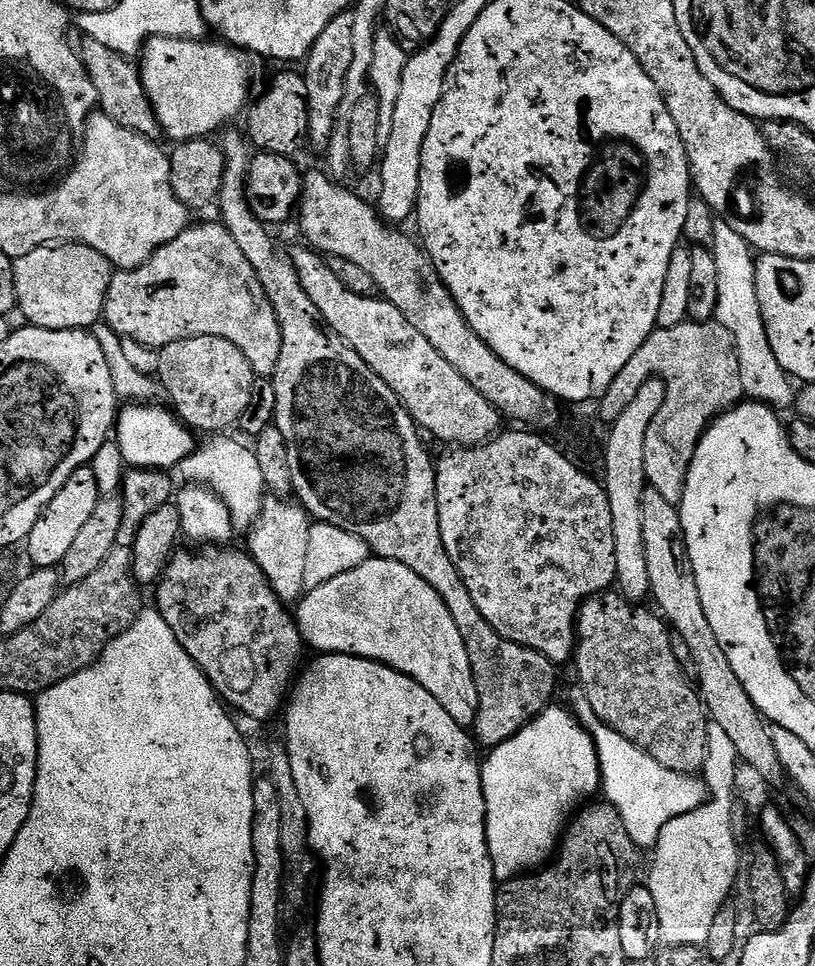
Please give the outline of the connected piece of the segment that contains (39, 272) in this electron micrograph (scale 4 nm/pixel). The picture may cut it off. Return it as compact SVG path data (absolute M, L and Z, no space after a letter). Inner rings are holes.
M57 244L30 250L12 265L16 308L33 328L46 330L91 329L104 315L106 290L114 275L112 263L85 244Z

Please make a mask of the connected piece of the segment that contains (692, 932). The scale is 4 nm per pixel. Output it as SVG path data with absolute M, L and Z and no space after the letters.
M685 814L674 818L666 827L660 831L660 837L656 839L656 846L651 853L652 856L652 873L646 880L646 887L650 890L650 894L654 894L654 906L658 906L658 926L660 927L660 943L670 948L699 948L707 945L710 938L710 926L714 922L714 914L718 914L718 910L723 904L729 903L732 887L734 886L735 876L739 872L742 865L740 859L740 848L738 840L731 834L731 826L728 824L728 816L700 816L704 814Z

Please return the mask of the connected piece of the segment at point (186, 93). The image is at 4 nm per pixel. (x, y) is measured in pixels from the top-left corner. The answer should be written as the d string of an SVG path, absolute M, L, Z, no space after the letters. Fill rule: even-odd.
M156 36L145 44L139 57L140 77L160 123L160 131L172 142L211 137L211 132L219 133L228 126L223 124L230 123L249 107L248 83L252 76L244 61L245 53L224 42L208 43Z

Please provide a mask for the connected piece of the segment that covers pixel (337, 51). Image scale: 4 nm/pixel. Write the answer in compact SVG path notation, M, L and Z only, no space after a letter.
M351 11L338 14L338 18L334 18L330 26L322 30L322 34L318 34L306 57L306 63L303 65L305 68L302 68L308 95L308 140L320 150L327 149L328 143L332 141L332 133L338 128L336 111L339 110L340 103L341 108L345 103L344 92L346 93L348 71L350 62L354 59L353 31L354 18Z

